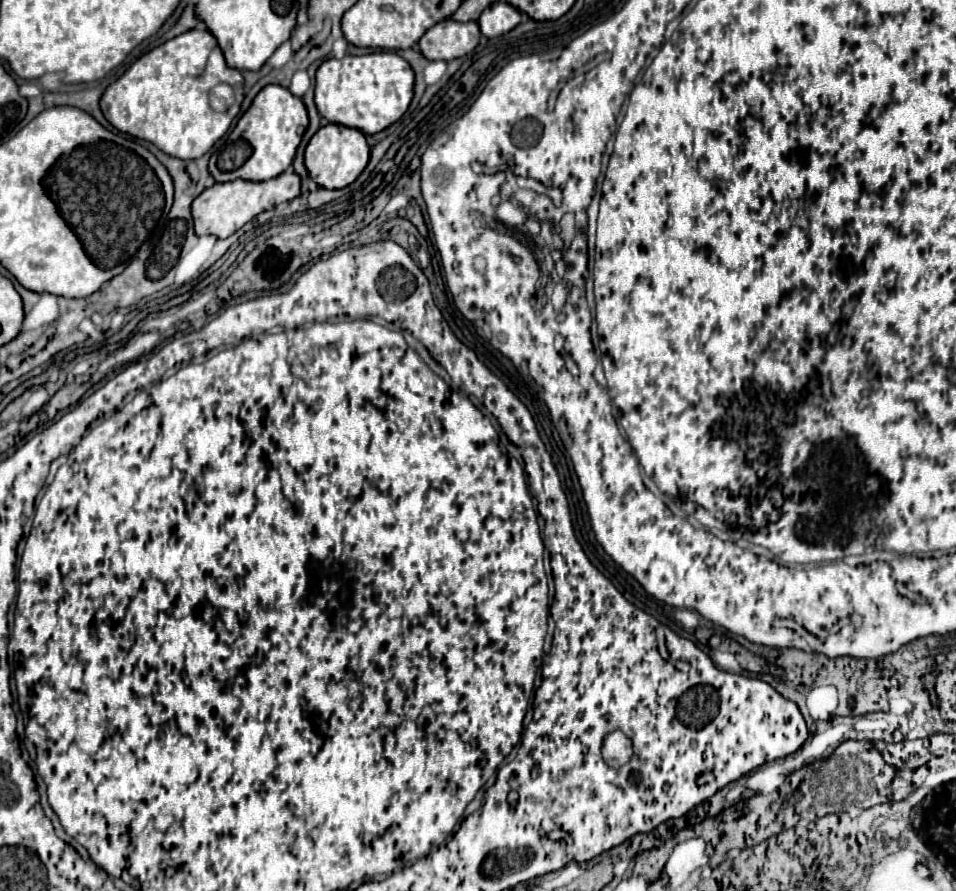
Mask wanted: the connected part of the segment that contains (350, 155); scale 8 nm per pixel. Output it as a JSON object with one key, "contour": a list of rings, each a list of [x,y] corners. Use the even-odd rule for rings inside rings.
{"contour":[[[325,125],[321,127],[305,149],[305,165],[309,169],[311,179],[325,189],[343,189],[351,185],[367,167],[371,155],[371,147],[367,137],[359,129],[343,127],[343,125]]]}

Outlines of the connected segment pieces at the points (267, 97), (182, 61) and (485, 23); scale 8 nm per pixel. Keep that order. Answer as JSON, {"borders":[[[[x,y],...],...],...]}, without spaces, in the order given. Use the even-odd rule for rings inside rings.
{"borders":[[[[267,85],[259,91],[253,99],[247,113],[239,119],[237,127],[229,135],[229,141],[247,141],[253,149],[251,157],[233,171],[219,171],[217,181],[233,181],[233,179],[251,179],[251,181],[265,181],[281,175],[285,169],[293,165],[297,147],[301,145],[303,133],[309,127],[309,117],[305,103],[301,97],[295,97],[287,87],[281,85]]],[[[193,29],[137,59],[107,87],[101,99],[101,111],[119,131],[145,139],[167,155],[177,159],[197,159],[229,131],[233,119],[241,111],[241,101],[245,97],[243,85],[241,71],[231,69],[225,63],[213,33],[207,29]],[[219,83],[231,85],[237,95],[235,103],[225,113],[213,111],[209,105],[209,91]]],[[[499,1],[487,7],[487,11],[483,11],[477,23],[481,27],[481,33],[491,39],[509,33],[513,27],[519,25],[519,21],[521,21],[521,13],[507,1]]]]}

